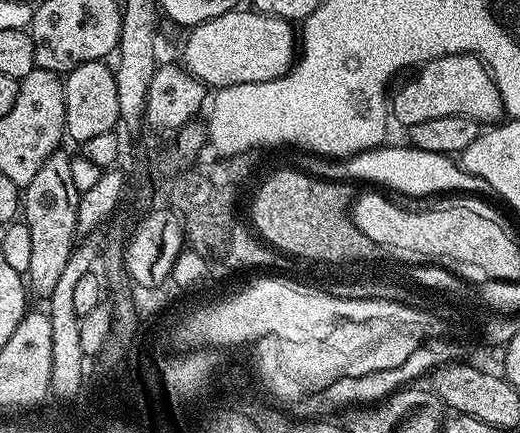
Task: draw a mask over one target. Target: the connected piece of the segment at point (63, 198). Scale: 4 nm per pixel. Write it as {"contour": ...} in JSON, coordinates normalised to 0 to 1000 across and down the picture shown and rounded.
{"contour":[[[125,349],[96,358],[83,386],[44,432],[38,480],[44,508],[60,533],[60,617],[52,633],[52,658],[79,691],[92,691],[129,619],[129,598],[137,598],[140,570],[150,554],[148,508],[156,443],[144,432],[144,411],[137,404],[138,370]]]}

